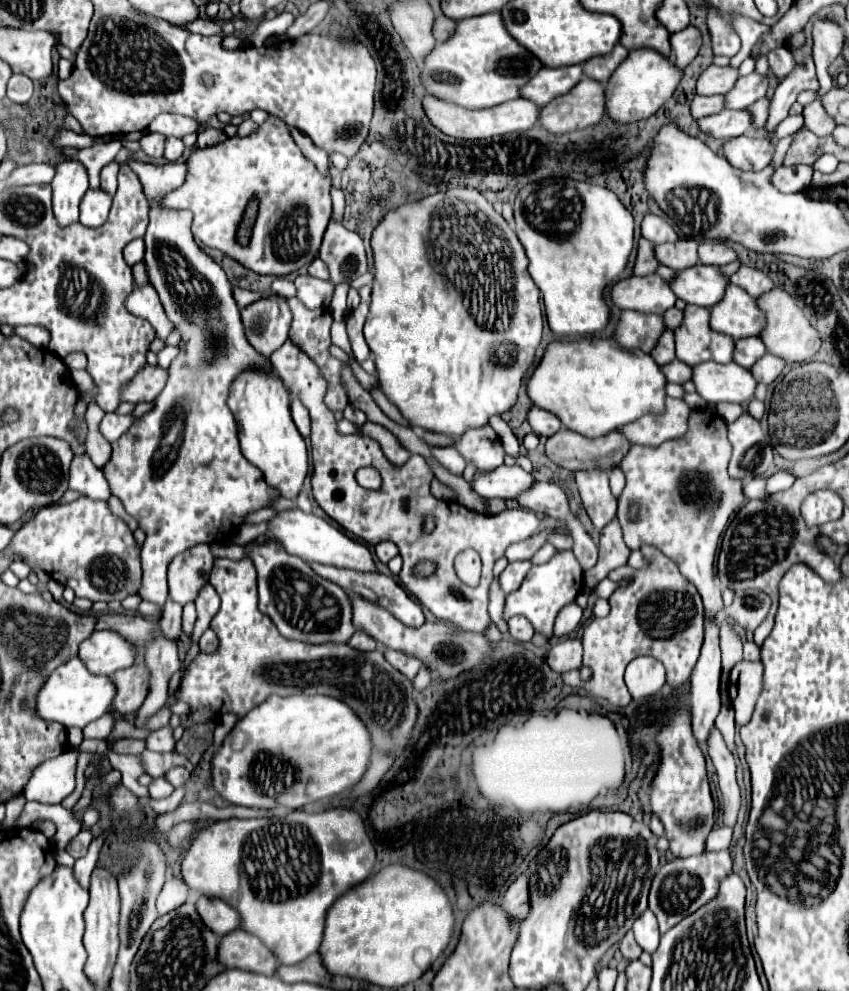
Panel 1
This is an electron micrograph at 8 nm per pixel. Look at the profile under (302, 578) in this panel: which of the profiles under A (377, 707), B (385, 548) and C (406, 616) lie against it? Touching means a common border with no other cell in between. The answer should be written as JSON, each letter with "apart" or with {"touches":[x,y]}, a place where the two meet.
{"A":{"touches":[272,620]},"B":"apart","C":{"touches":[326,578]}}

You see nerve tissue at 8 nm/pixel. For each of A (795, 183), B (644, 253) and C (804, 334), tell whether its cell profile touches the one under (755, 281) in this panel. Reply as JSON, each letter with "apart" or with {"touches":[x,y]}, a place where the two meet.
{"A":"apart","B":"apart","C":{"touches":[766,292]}}

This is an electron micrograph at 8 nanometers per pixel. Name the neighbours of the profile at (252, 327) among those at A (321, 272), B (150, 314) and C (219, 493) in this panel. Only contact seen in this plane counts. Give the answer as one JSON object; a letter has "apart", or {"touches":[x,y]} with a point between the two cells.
{"A":"apart","B":"apart","C":{"touches":[246,337]}}

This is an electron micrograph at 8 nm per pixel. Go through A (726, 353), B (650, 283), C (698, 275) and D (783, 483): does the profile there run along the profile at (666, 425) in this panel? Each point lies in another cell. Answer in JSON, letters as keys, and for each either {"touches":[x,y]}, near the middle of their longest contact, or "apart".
{"A":"apart","B":"apart","C":"apart","D":"apart"}

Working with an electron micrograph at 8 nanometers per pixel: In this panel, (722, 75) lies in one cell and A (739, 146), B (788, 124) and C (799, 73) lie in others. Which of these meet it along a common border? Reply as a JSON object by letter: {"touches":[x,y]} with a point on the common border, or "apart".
{"A":"apart","B":"apart","C":"apart"}

